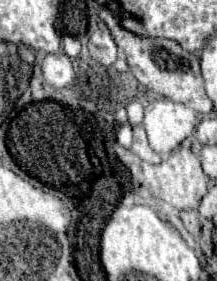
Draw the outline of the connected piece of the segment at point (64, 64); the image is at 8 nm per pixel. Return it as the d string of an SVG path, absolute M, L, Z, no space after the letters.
M64 52L48 54L42 62L42 74L44 74L44 80L56 88L66 88L66 86L72 86L74 82L74 68L70 58Z

